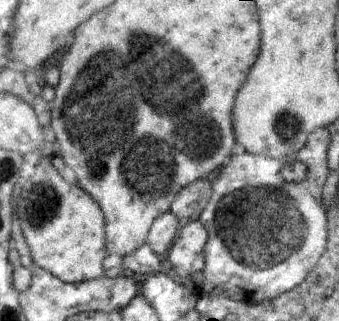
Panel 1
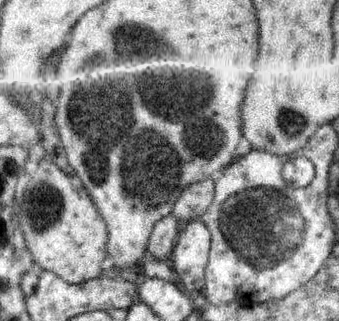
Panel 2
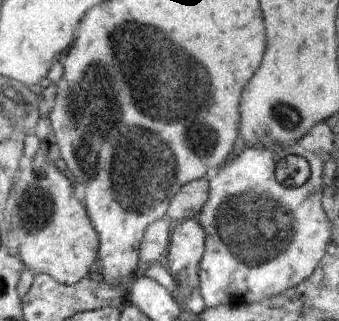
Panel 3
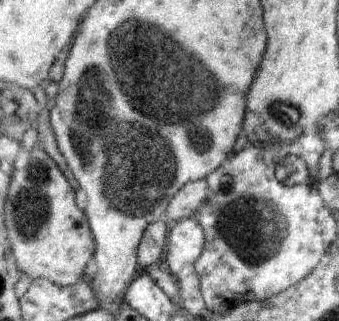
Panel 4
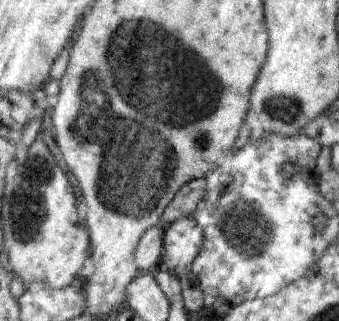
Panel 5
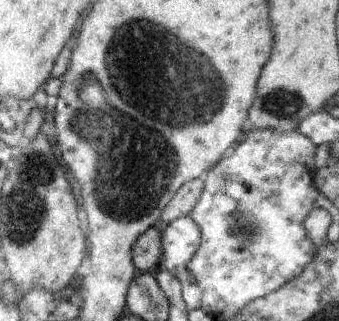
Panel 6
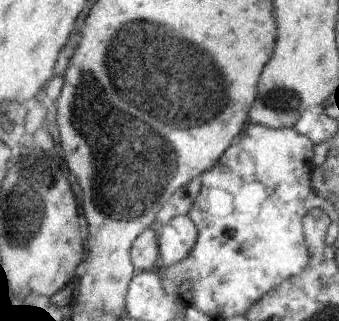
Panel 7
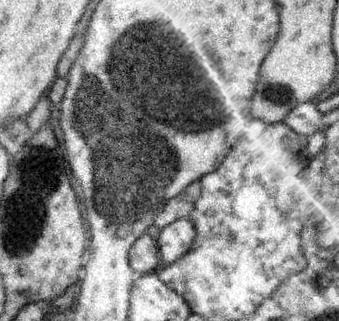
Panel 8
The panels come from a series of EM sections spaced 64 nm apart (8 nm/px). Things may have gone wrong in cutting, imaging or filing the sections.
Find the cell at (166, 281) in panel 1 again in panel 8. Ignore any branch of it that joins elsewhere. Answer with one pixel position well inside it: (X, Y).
(154, 306)

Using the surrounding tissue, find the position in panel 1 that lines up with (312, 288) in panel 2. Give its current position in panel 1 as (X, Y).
(307, 288)

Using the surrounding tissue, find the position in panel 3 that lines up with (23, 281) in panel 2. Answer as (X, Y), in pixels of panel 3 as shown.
(18, 281)

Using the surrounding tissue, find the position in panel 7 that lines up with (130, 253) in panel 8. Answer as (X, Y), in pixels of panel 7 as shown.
(127, 250)

